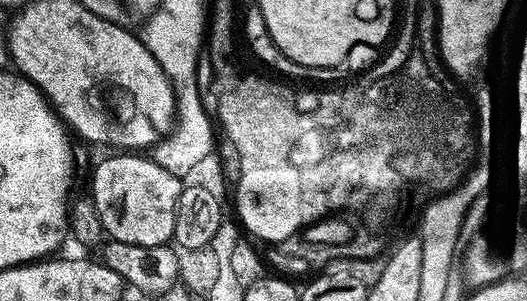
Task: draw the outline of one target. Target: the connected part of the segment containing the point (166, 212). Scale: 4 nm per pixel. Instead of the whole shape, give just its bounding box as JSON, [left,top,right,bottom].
[90,155,181,247]

